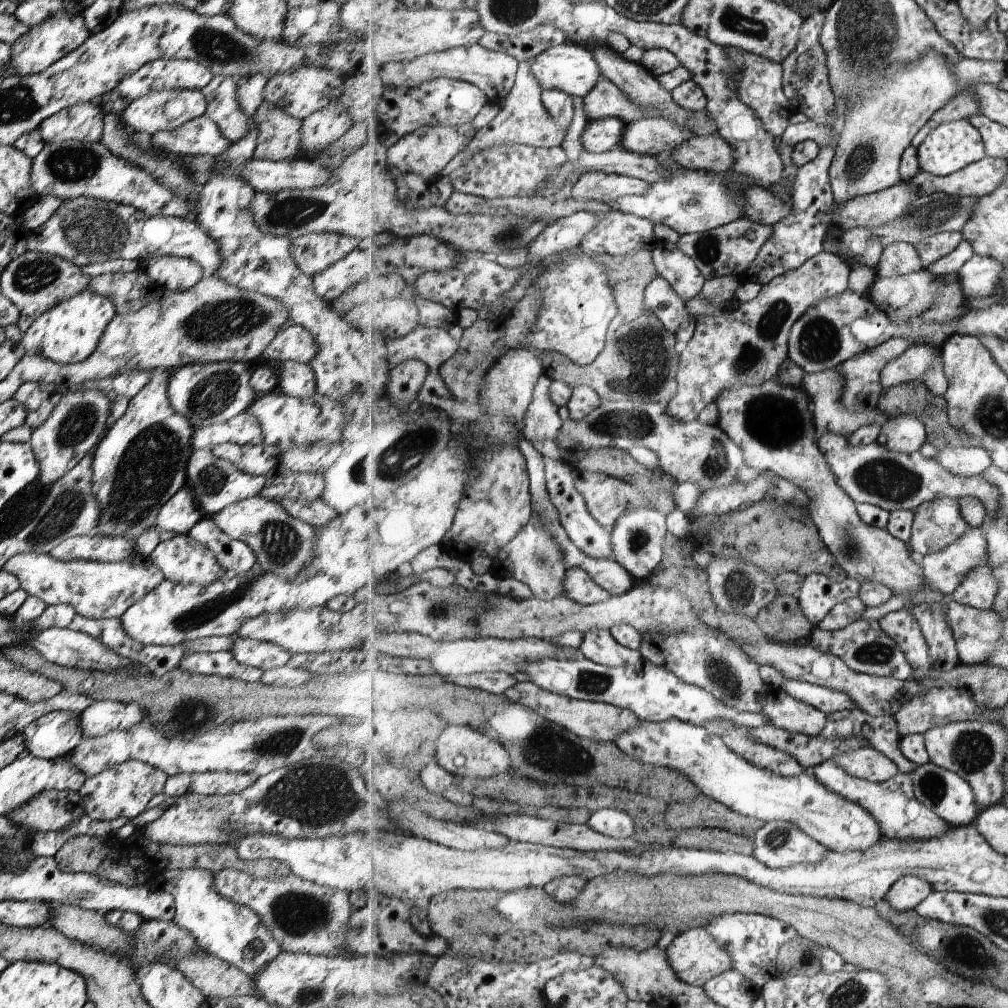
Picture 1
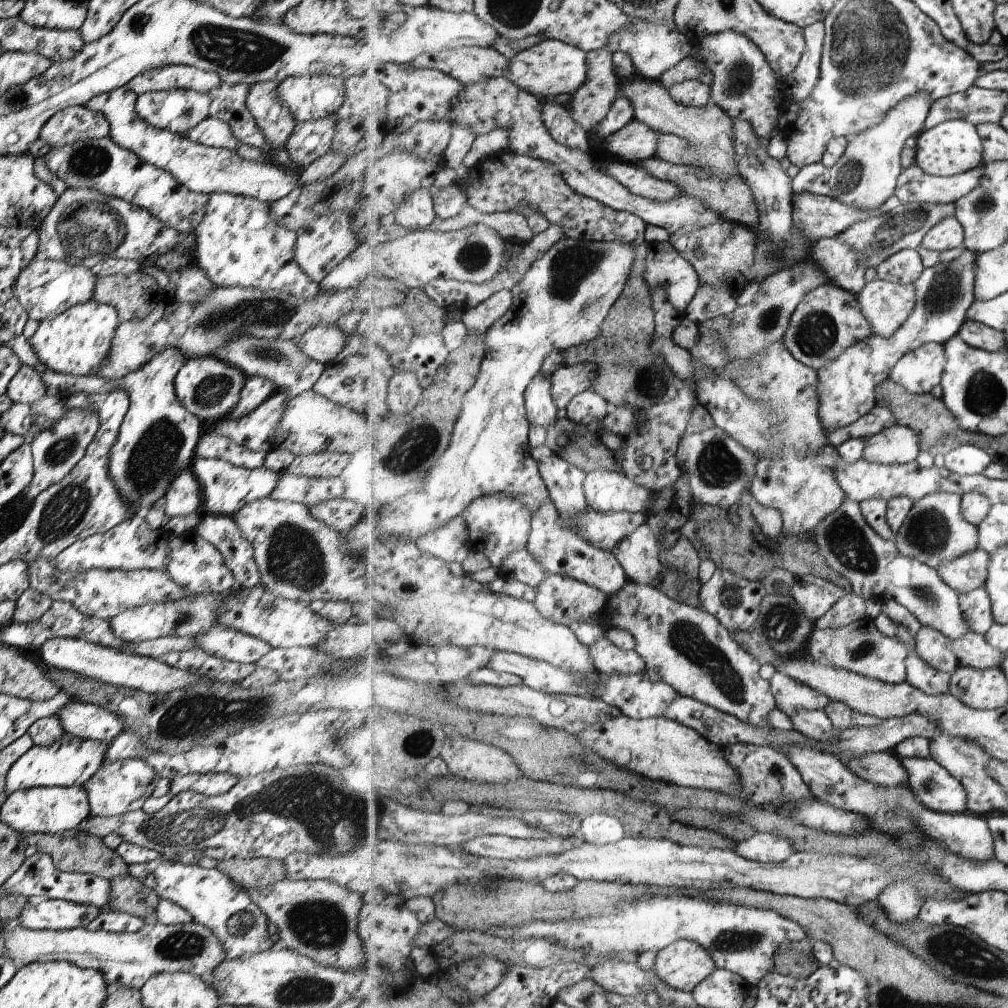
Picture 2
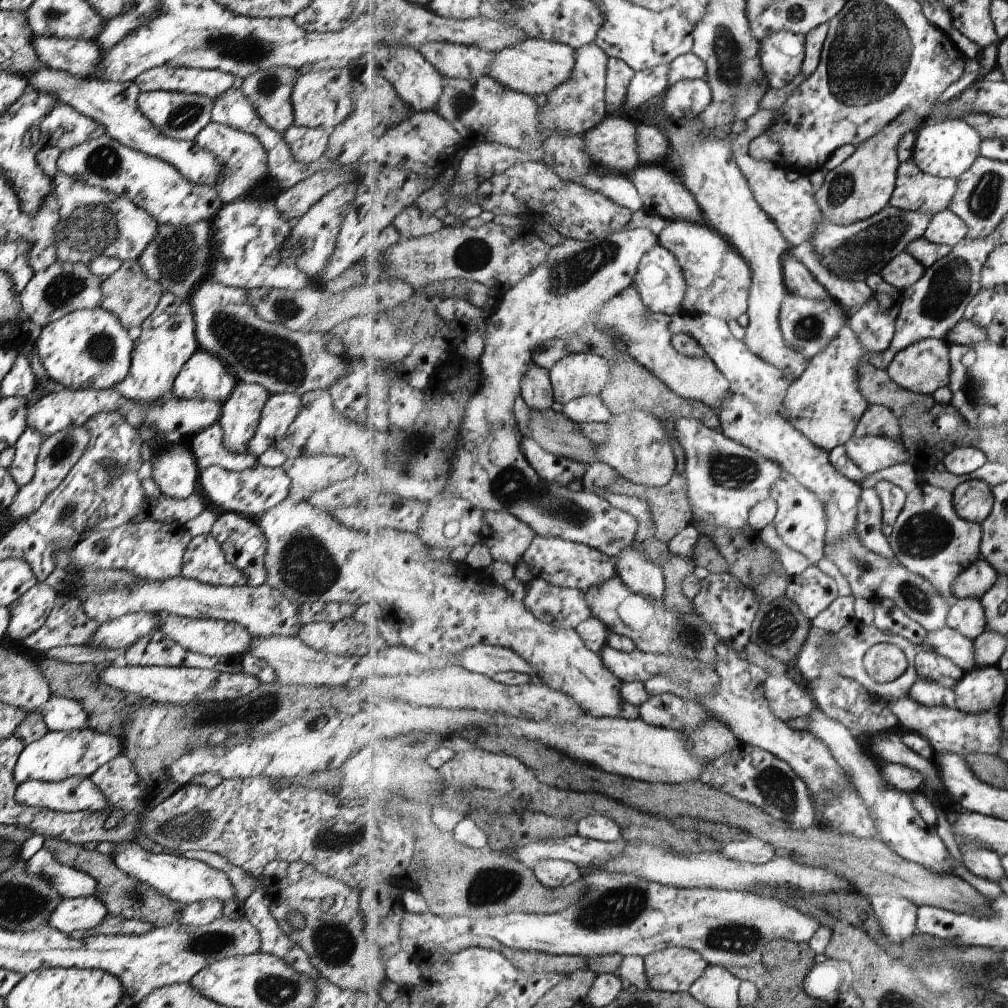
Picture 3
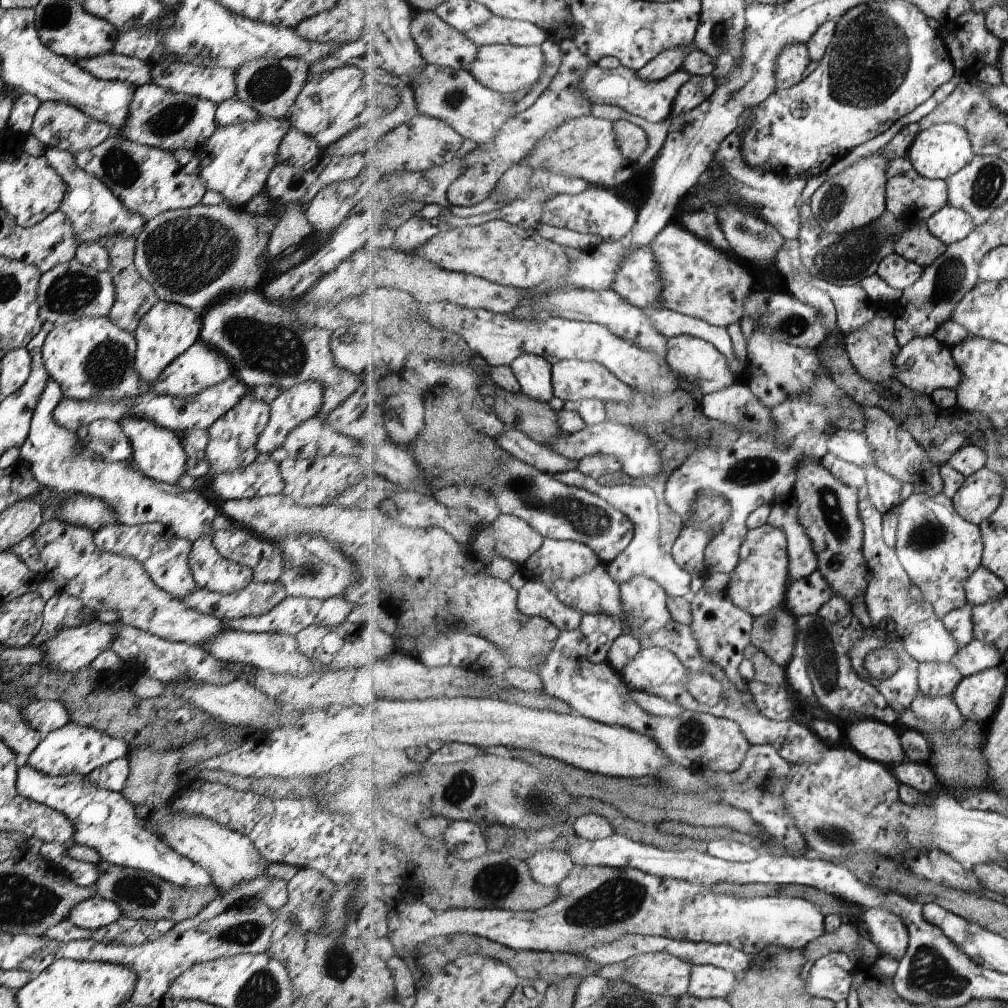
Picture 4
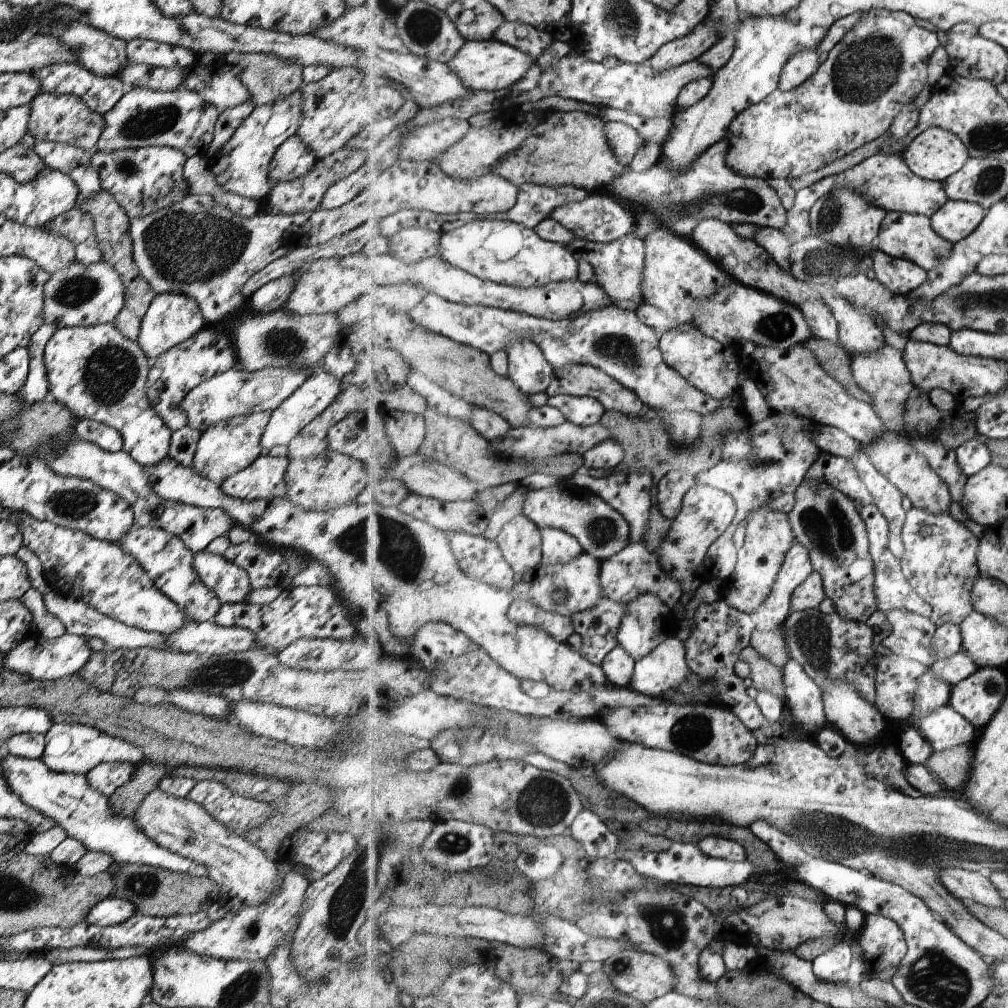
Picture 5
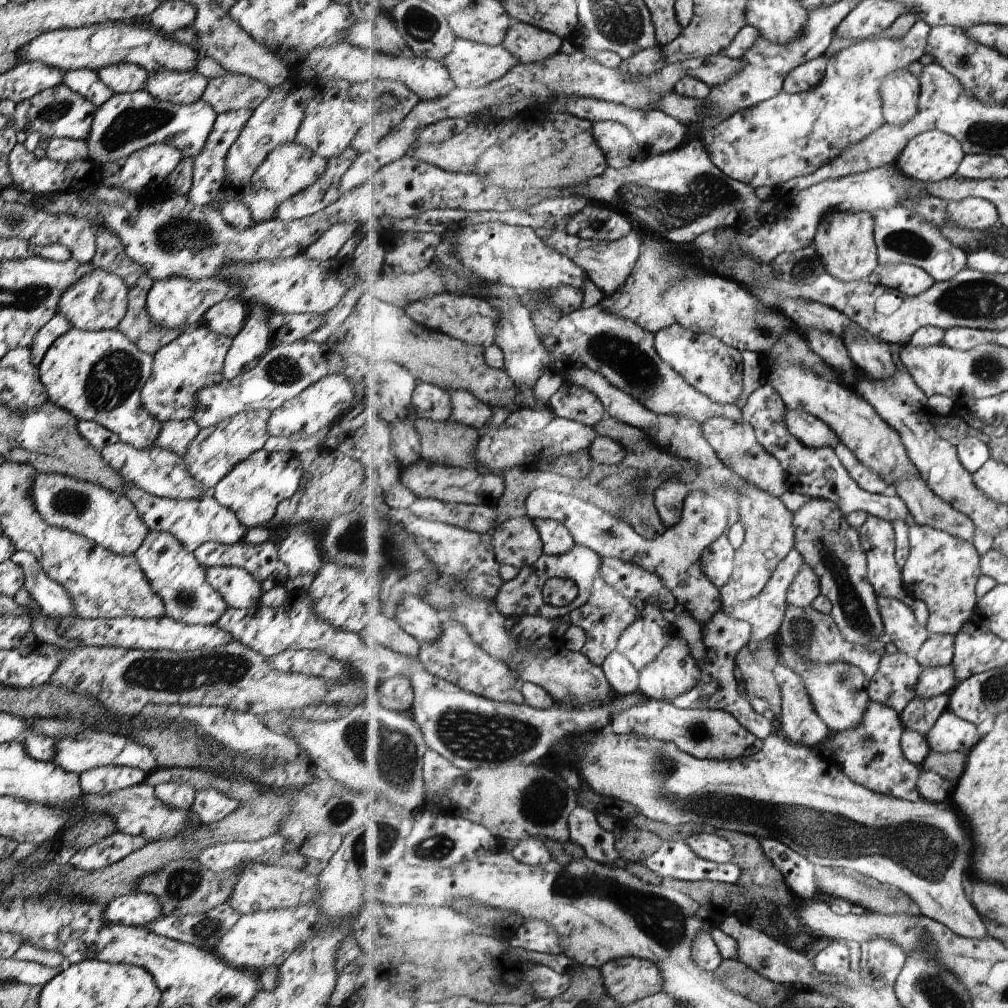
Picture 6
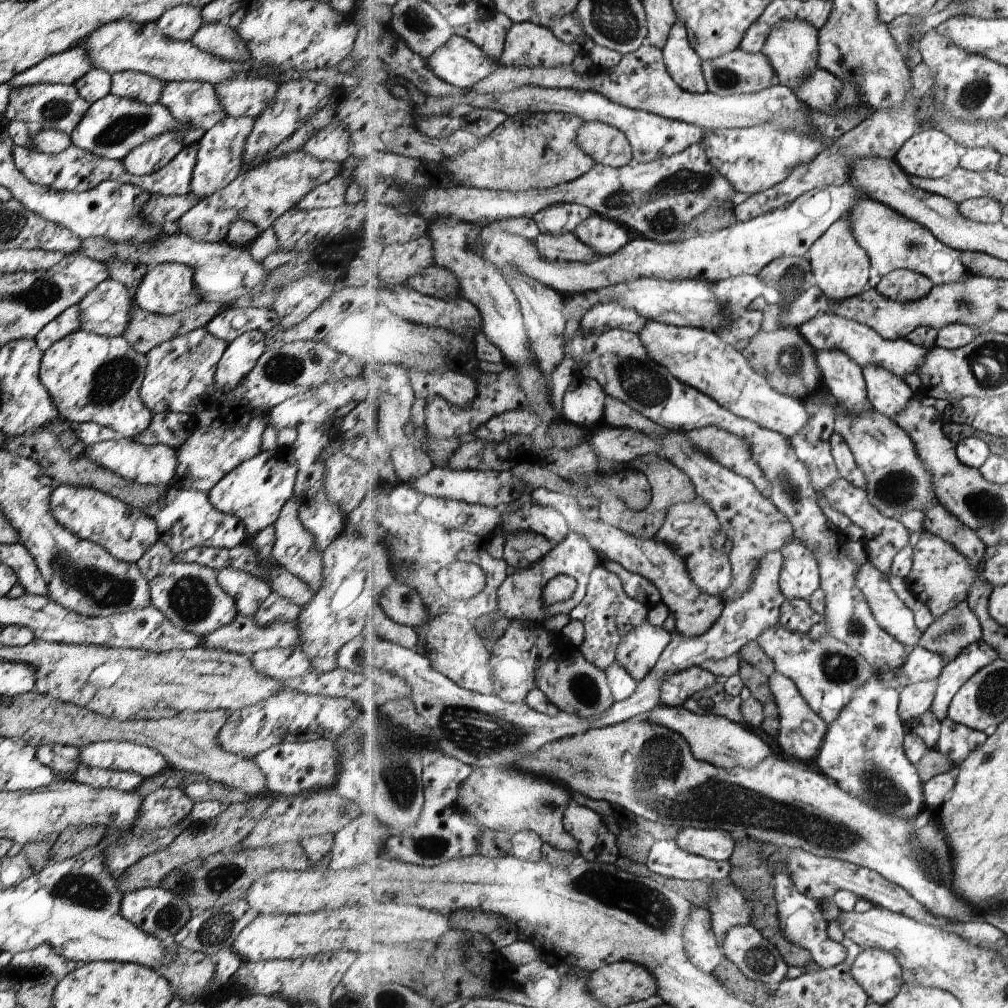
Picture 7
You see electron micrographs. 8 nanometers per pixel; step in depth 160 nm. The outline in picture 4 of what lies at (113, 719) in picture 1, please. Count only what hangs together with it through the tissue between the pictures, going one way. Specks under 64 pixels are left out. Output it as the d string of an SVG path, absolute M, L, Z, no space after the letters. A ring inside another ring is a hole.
M32 700L27 706L23 706L20 712L23 720L29 726L33 726L40 733L41 738L70 722L69 712L57 700Z

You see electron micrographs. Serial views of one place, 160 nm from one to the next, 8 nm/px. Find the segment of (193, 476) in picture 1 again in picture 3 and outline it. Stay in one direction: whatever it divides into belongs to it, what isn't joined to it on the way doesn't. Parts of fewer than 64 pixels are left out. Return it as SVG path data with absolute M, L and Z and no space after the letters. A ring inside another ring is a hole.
M253 464L251 468L241 471L227 471L219 466L207 466L206 470L198 472L199 486L203 496L215 508L224 513L236 513L251 520L259 517L265 510L269 510L287 498L290 481L280 467L265 467Z

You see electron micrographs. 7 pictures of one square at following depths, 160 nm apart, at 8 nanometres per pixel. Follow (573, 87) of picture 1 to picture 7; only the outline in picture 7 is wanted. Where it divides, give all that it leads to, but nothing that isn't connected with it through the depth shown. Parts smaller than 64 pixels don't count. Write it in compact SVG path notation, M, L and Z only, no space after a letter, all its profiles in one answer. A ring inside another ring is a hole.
M454 33L445 45L427 59L427 64L445 82L472 88L493 74L501 62L488 55L480 46Z

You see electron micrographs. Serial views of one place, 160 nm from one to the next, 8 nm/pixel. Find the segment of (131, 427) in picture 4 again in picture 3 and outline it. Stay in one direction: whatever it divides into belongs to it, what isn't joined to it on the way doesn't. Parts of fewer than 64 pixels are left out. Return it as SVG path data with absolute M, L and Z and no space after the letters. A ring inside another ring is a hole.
M184 440L174 441L171 446L167 446L167 450L157 450L155 456L148 455L148 461L151 463L153 482L157 485L161 495L173 498L173 500L183 500L195 491L198 471Z

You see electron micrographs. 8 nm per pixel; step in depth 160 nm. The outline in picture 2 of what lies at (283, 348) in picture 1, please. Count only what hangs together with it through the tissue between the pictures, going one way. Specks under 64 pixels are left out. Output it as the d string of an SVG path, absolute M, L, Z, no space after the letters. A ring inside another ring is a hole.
M335 325L311 328L295 339L297 348L303 356L321 364L325 364L333 356L337 356L345 344L343 332Z

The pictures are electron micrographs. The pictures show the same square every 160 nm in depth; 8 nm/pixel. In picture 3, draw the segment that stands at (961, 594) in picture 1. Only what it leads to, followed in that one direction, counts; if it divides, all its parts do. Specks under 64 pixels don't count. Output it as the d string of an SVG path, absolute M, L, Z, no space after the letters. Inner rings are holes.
M979 598L958 599L950 611L949 627L975 641L987 631L987 616Z

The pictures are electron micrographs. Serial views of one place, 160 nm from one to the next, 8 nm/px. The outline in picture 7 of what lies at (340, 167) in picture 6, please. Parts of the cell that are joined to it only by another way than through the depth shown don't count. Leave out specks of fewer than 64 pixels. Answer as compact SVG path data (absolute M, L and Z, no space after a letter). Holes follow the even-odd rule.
M341 174L331 177L326 183L315 185L296 204L299 210L324 209L336 207L345 202L344 194L349 189L350 183Z

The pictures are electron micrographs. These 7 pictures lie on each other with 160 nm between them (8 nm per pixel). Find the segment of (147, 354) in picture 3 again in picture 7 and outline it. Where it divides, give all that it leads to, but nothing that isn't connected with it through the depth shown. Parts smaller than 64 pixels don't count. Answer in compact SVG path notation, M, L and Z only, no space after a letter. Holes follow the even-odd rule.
M156 263L134 292L140 309L155 314L173 314L201 301L195 290L192 270L183 263Z

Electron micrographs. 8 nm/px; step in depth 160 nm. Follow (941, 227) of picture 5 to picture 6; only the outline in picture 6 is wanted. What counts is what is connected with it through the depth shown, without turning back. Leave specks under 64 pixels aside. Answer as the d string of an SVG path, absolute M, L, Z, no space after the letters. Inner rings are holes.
M981 197L950 201L947 216L948 225L957 228L985 231L1000 224L998 207L994 202Z

